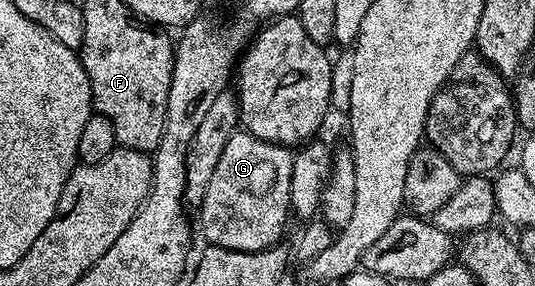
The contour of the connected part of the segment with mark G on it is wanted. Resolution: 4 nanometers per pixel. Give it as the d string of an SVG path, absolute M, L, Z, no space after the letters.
M238 131L227 139L227 147L223 147L223 155L219 155L219 163L215 163L215 172L211 174L211 183L207 183L207 191L203 195L199 212L201 212L201 233L210 245L227 247L231 251L254 253L270 249L282 240L281 232L289 221L291 214L291 175L293 174L292 148L276 145L270 141L259 139L255 135Z

